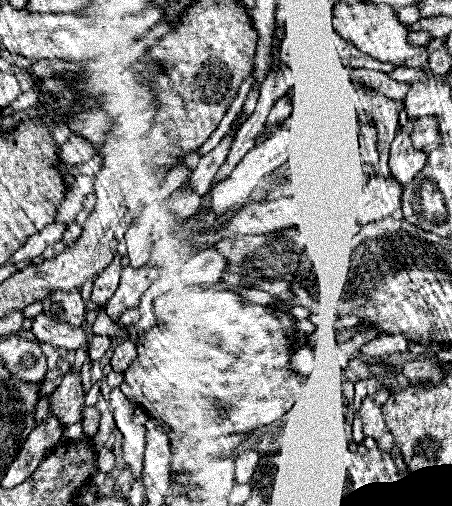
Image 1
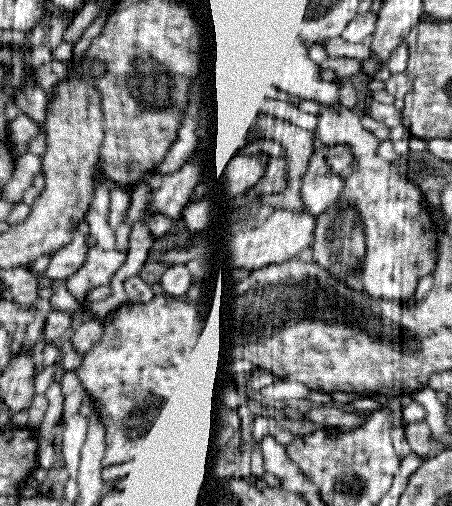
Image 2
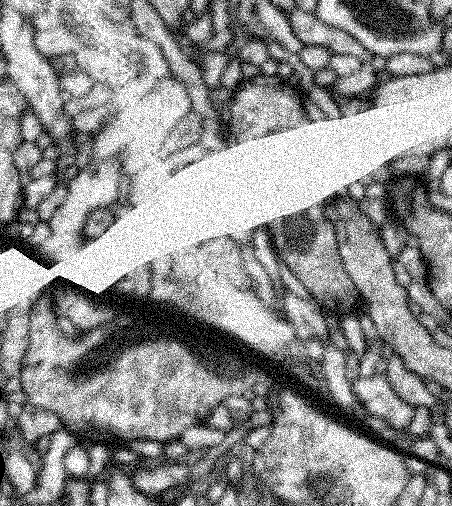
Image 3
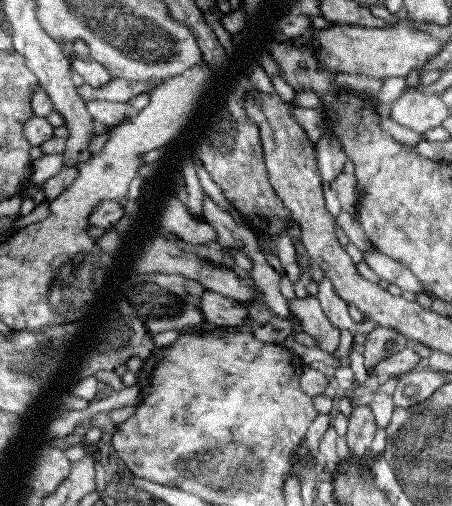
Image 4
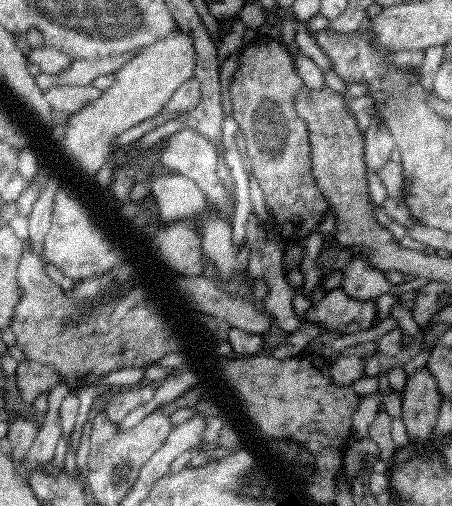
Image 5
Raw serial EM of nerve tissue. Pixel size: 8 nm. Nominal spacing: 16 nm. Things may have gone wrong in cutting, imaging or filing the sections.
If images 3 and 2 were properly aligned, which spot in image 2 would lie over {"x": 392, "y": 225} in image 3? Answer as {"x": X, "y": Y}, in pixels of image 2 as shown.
{"x": 31, "y": 93}

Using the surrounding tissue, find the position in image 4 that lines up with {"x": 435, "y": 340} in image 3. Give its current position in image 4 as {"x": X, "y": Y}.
{"x": 360, "y": 270}

